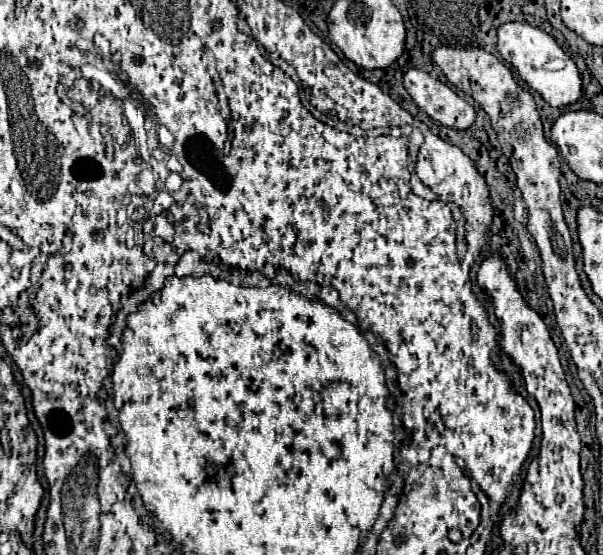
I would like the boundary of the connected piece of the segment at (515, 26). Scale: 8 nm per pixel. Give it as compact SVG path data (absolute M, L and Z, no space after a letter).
M507 22L499 28L497 36L499 36L497 50L501 58L507 64L511 64L511 68L521 76L521 80L525 80L529 88L537 90L549 106L565 108L581 98L583 84L575 62L561 50L561 46L545 30L523 22Z

